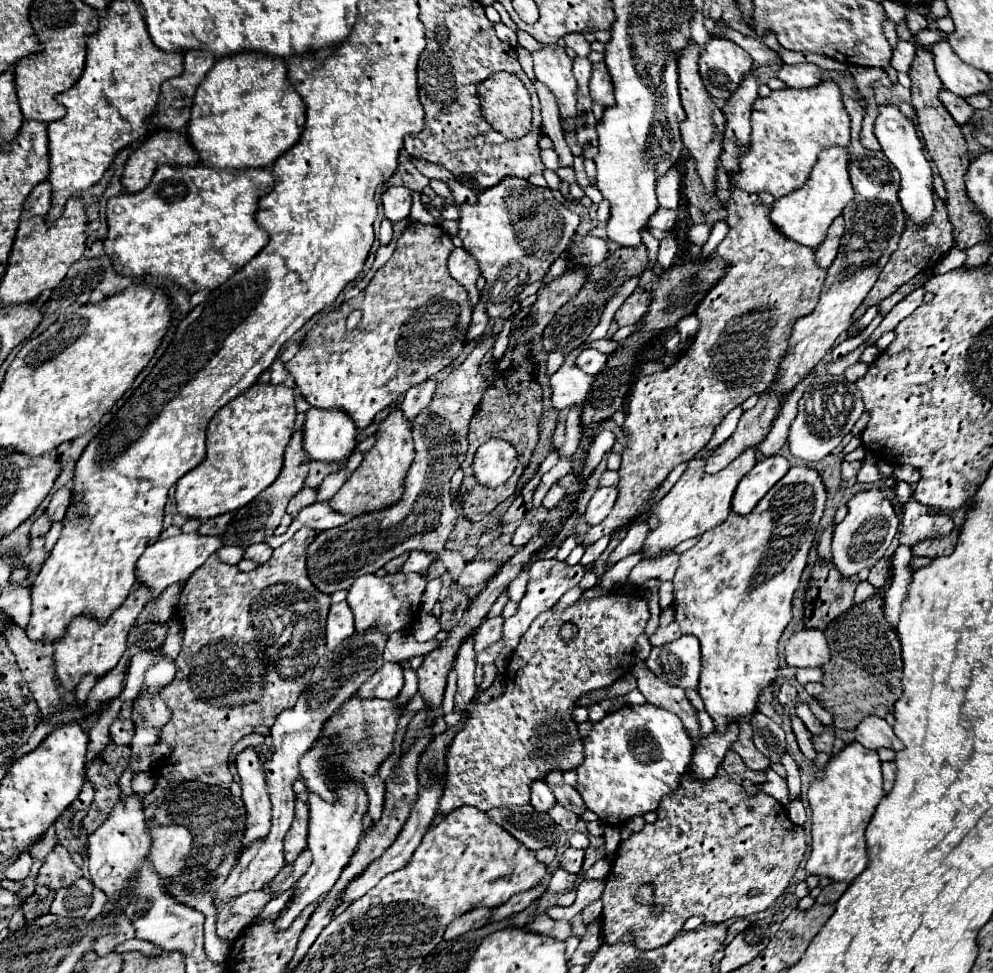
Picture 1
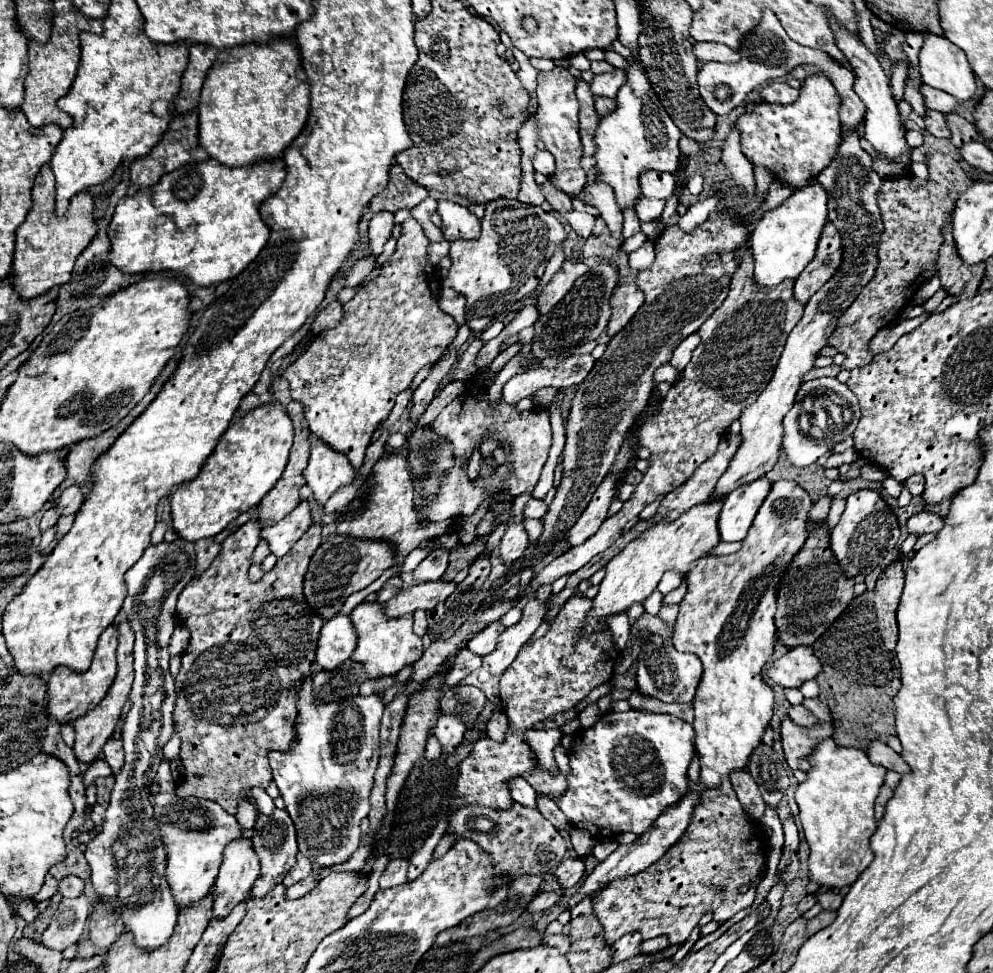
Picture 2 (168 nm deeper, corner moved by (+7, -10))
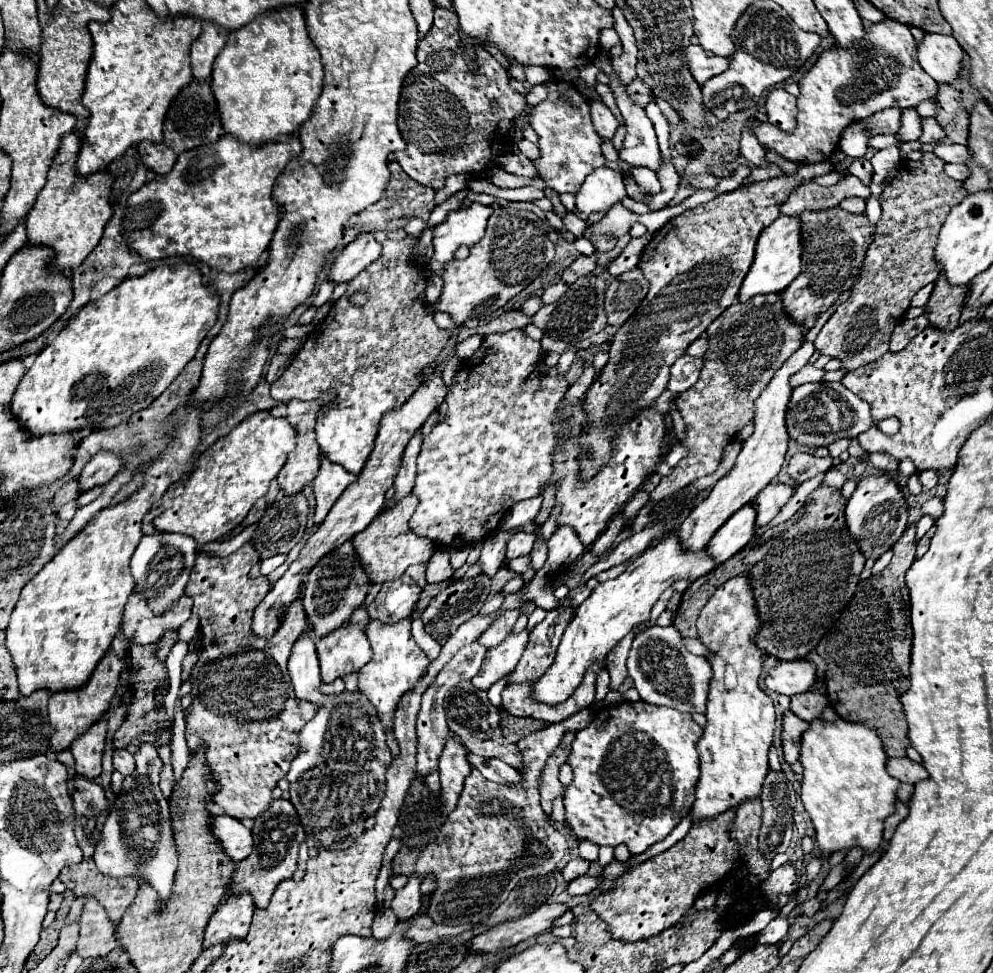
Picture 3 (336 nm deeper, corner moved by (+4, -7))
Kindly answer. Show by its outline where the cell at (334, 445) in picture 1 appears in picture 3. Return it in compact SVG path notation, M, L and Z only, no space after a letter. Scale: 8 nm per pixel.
M325 456L321 458L321 468L317 478L313 480L313 492L317 500L317 510L315 510L315 526L321 526L337 498L343 494L343 490L355 482L357 476L349 474L345 468L331 464Z

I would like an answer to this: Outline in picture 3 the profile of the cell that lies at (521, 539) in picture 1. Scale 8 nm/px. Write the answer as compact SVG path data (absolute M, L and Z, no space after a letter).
M525 532L513 534L509 544L507 544L507 560L519 558L519 556L527 556L531 552L535 540L537 540L535 534L525 534Z

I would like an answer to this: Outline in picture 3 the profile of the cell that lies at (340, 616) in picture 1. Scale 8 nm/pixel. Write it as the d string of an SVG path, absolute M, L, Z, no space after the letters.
M341 626L337 632L317 642L317 654L321 662L321 680L333 682L351 672L359 672L373 656L365 632L357 626Z

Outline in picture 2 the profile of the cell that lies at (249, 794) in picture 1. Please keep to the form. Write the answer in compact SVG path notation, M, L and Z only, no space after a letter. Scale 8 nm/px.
M242 833L242 837L234 839L226 845L222 865L214 883L214 917L226 915L238 899L244 899L256 877L260 875L260 861L252 845L252 837Z

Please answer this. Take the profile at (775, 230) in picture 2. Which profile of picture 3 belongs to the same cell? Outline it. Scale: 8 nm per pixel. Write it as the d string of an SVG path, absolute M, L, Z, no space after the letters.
M779 216L771 226L767 226L755 248L755 260L751 264L749 274L745 276L741 290L739 290L739 302L751 300L757 294L779 294L783 292L795 278L797 272L801 272L801 222L791 216Z

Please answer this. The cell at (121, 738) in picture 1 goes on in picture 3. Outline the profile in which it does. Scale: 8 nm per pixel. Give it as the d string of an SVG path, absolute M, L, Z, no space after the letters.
M115 750L113 752L113 766L123 776L131 776L135 772L135 760L127 750Z

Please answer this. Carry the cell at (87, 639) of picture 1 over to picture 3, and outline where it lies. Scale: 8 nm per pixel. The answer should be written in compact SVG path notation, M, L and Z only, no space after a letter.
M109 650L105 654L105 658L99 662L99 666L95 668L89 682L81 690L65 690L65 692L49 696L49 722L51 722L51 744L49 744L49 748L53 752L67 750L77 736L85 734L89 726L93 726L95 722L101 720L105 710L111 706L121 670L123 670L123 660L117 658L113 650Z

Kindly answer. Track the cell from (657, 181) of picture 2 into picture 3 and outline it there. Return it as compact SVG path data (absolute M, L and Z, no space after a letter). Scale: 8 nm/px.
M601 50L601 58L595 62L595 66L609 76L609 88L613 90L615 102L625 118L627 134L623 140L623 148L619 150L619 158L625 160L627 164L641 164L657 170L661 166L659 146L657 146L653 122L649 120L645 108L637 106L625 92L625 86L619 82L611 66L611 56L607 50Z

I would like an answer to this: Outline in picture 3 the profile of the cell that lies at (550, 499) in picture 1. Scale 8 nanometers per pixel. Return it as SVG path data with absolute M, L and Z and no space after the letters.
M535 496L535 498L529 498L529 500L523 500L523 502L517 502L503 518L501 522L501 528L515 528L519 524L525 524L525 522L531 522L539 508L541 508L541 502L543 502L543 496Z

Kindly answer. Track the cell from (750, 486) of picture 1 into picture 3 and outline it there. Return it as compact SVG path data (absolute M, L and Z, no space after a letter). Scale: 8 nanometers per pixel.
M751 504L743 506L737 514L725 522L709 542L709 556L715 564L723 564L733 554L743 550L755 534L755 508Z

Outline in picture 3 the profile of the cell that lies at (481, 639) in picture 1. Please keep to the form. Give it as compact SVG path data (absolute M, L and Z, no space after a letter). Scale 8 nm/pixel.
M513 608L513 610L503 610L491 624L489 628L479 636L479 642L485 648L493 648L497 644L501 644L513 630L517 618L521 616L521 608Z

